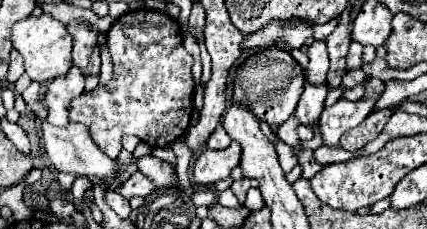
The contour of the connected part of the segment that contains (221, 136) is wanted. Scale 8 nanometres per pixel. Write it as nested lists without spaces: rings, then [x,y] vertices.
[[[216,127],[216,131],[206,141],[206,147],[208,149],[226,149],[230,143],[232,143],[232,139],[228,137],[228,133],[222,127]]]

